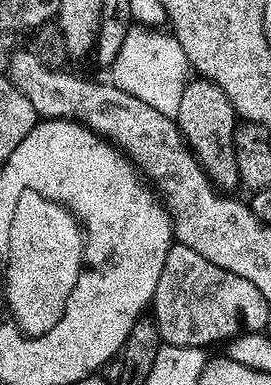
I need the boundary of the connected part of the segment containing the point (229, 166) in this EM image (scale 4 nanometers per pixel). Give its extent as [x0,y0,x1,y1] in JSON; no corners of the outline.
[174,77,240,192]

